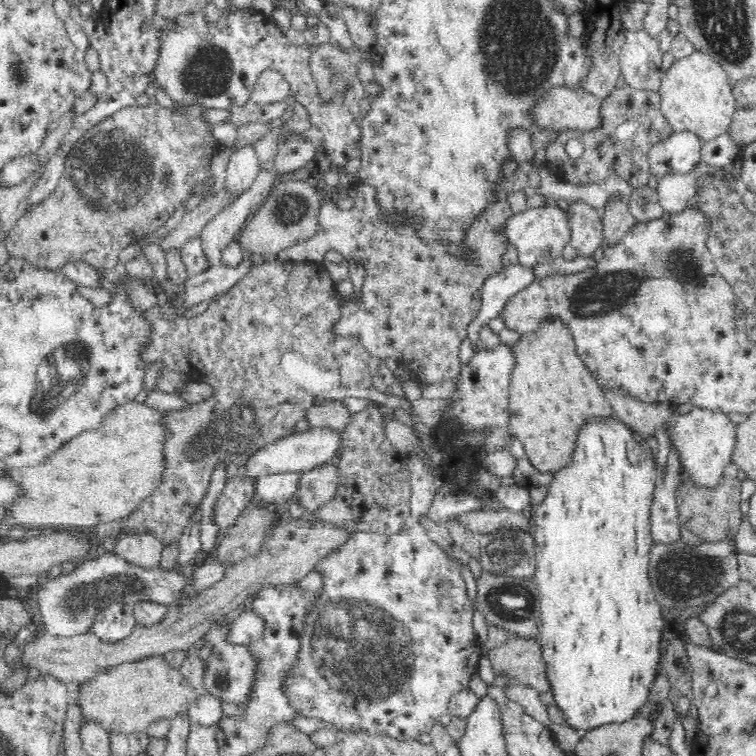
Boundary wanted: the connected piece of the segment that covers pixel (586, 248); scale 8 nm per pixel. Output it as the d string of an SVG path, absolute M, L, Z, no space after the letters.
M574 200L565 210L570 234L570 245L579 256L592 257L602 246L602 213L582 200Z

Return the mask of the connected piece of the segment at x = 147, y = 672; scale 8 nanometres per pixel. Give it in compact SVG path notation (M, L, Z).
M156 655L108 668L79 686L77 700L82 705L84 719L97 720L109 734L128 734L143 732L159 719L186 717L197 695L198 690L178 667L172 666L164 656Z

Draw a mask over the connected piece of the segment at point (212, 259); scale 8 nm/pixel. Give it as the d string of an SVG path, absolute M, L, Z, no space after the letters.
M259 170L259 174L252 186L217 214L202 228L198 239L204 253L206 269L223 264L223 251L230 243L235 242L237 232L242 229L244 222L254 212L265 196L269 193L274 182L279 178L276 174L269 174Z

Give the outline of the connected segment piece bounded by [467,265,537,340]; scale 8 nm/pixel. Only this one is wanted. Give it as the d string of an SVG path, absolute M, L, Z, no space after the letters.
M521 265L503 266L502 270L494 272L482 282L479 290L482 300L480 312L467 326L467 337L470 340L479 336L479 330L484 324L497 318L513 294L537 280L533 272L533 269Z

